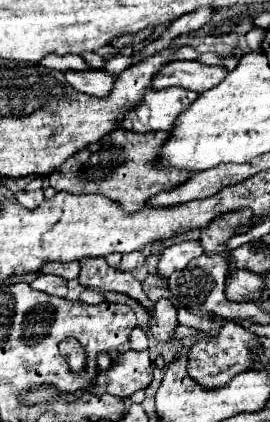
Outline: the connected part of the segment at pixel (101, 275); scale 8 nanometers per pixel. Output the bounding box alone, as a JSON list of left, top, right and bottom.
[80,258,154,316]

